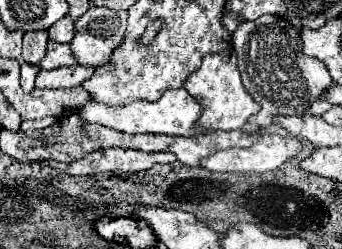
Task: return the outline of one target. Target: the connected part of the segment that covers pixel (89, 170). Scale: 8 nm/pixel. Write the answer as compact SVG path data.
M107 149L85 155L81 161L73 163L57 163L49 159L47 163L55 169L61 169L69 175L95 175L103 171L125 171L137 173L151 169L155 163L175 163L177 157L173 153L143 153L135 149Z

